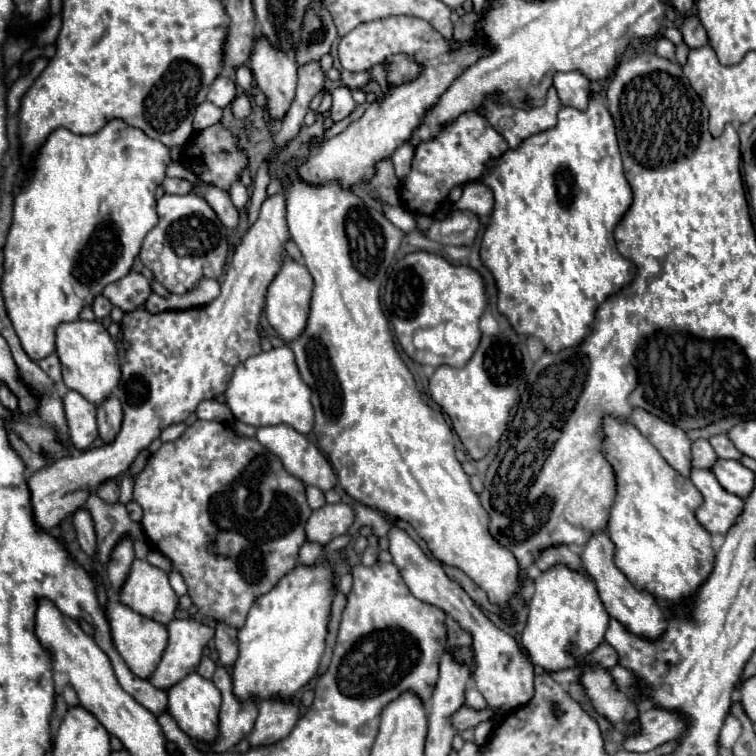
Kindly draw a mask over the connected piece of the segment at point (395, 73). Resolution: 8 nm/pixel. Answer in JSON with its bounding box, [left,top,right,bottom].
[389,56,417,84]

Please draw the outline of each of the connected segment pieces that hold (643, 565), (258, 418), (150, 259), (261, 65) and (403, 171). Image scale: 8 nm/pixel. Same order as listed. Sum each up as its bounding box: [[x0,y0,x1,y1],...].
[[603,414,715,606],[225,346,313,434],[141,194,227,294],[251,36,297,118],[391,140,415,180]]

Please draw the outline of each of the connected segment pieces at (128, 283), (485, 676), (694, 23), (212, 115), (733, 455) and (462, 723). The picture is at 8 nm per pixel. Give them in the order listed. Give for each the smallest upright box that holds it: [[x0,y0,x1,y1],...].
[[103,272,151,312],[387,522,535,718],[679,14,709,48],[193,102,223,132],[709,434,741,460],[451,708,493,732]]

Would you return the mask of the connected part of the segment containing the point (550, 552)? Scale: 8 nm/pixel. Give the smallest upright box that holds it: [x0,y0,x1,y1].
[535,544,587,574]

